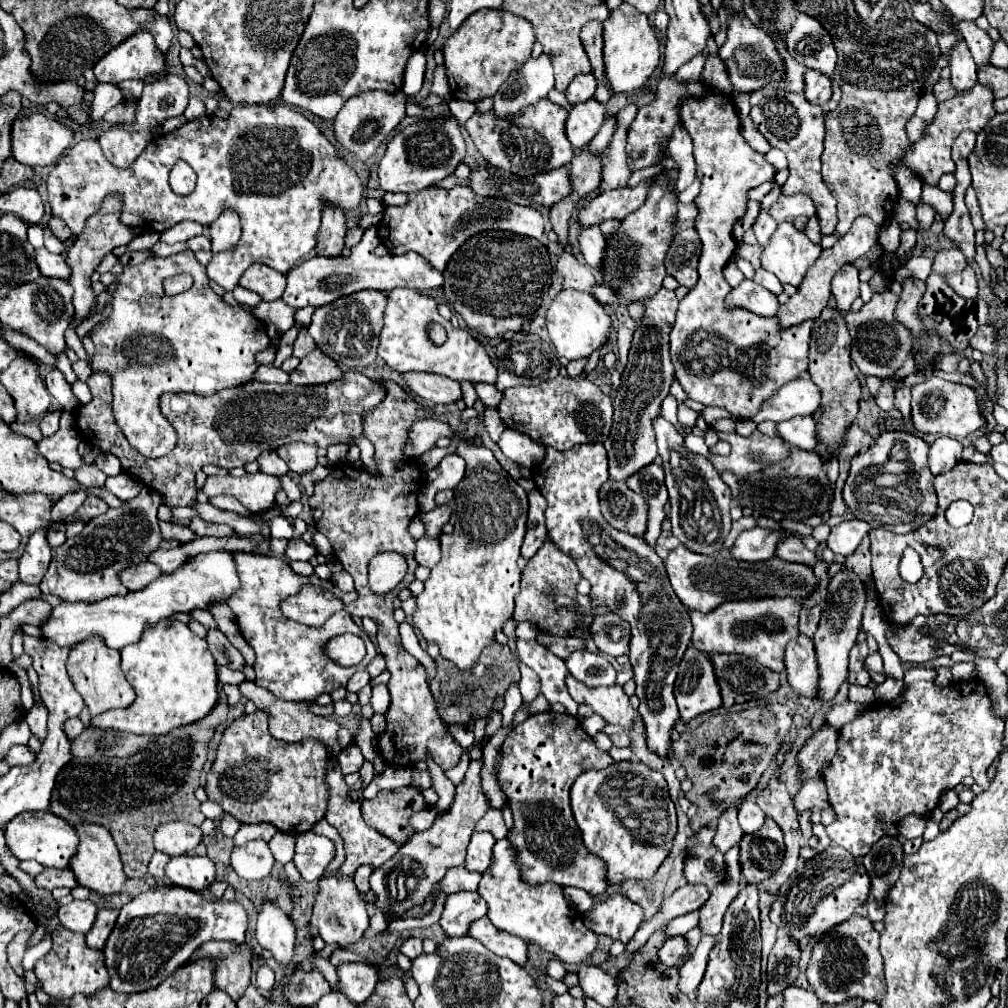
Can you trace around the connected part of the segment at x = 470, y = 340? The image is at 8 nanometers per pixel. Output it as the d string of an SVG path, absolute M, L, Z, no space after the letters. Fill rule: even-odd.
M394 288L388 292L388 306L384 312L384 328L380 334L378 356L398 372L432 372L442 374L452 380L470 380L470 382L496 382L496 364L494 358L488 354L486 344L470 334L468 330L456 330L448 320L438 314L436 300L428 294L408 290L408 288ZM438 322L444 326L448 340L442 346L436 346L428 336L428 326Z

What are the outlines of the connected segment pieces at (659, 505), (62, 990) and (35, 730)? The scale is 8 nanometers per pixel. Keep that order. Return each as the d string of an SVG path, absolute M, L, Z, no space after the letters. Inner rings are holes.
M650 464L644 468L644 472L636 472L632 480L626 480L628 488L640 494L648 504L648 528L644 534L644 540L650 546L656 546L656 540L662 532L662 522L666 520L664 506L668 502L668 492L664 484L664 470L656 464Z
M58 926L52 934L52 948L50 952L40 958L34 966L34 974L38 976L42 990L48 996L54 998L62 998L62 1000L70 1000L74 994L84 994L84 996L92 996L100 990L104 990L108 986L108 970L104 966L104 956L102 950L90 948L86 944L84 934L72 932L68 928Z
M34 704L30 708L30 712L26 714L26 722L28 722L32 734L38 736L40 740L44 740L44 736L46 736L46 720L48 720L48 708L44 704Z

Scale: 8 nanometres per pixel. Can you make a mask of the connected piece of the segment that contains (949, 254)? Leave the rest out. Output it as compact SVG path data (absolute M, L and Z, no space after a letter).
M938 250L934 264L932 264L932 272L938 276L946 276L952 272L962 272L966 268L966 260L964 254L960 250Z

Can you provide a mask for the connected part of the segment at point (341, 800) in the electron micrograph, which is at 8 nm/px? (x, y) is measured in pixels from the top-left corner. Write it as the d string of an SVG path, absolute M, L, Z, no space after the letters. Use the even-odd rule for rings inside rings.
M336 759L330 760L328 765L328 786L330 786L330 804L328 804L328 812L326 812L326 820L338 828L340 836L344 838L344 848L346 848L346 862L342 864L342 872L348 872L348 876L352 872L356 872L358 866L362 864L370 864L374 868L382 866L386 860L390 860L396 852L398 852L398 846L396 842L388 840L386 836L382 836L380 832L372 830L364 818L362 818L362 810L360 810L360 802L354 802L350 800L348 796L348 786L344 782L344 776Z

